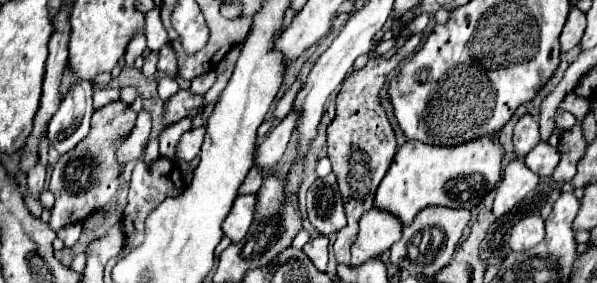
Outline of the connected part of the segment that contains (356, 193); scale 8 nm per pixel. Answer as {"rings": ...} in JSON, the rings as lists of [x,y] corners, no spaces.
{"rings":[[[415,33],[399,47],[399,51],[391,59],[369,59],[363,69],[353,71],[341,85],[341,91],[337,95],[337,115],[327,129],[327,157],[331,161],[333,173],[337,175],[339,189],[347,189],[343,197],[347,217],[359,217],[359,211],[373,207],[375,191],[393,161],[393,155],[397,151],[395,133],[385,115],[385,109],[379,103],[379,93],[387,81],[387,75],[415,51],[421,39],[423,33]]]}

